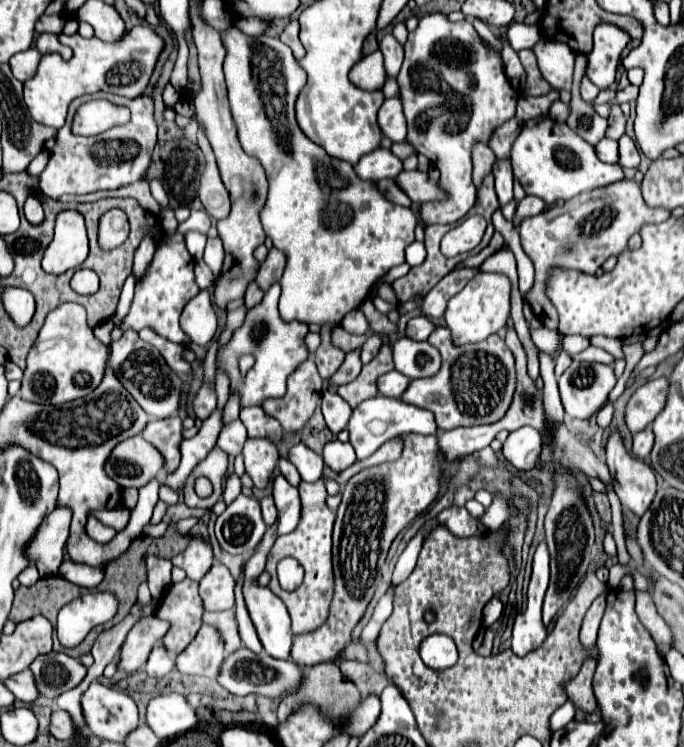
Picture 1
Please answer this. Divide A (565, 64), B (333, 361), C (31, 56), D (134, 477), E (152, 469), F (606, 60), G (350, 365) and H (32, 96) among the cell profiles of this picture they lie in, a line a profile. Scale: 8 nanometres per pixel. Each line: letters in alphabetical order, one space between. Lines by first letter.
A
B
C
D E
F
G
H

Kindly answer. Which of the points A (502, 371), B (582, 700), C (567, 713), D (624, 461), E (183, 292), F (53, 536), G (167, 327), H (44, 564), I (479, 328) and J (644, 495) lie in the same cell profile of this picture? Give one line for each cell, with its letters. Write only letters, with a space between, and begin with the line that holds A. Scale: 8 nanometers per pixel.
A
B
C
D J
E G
F H
I

